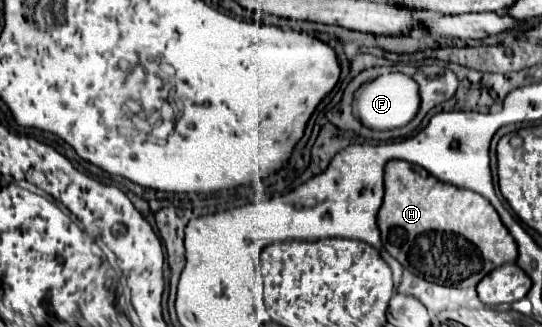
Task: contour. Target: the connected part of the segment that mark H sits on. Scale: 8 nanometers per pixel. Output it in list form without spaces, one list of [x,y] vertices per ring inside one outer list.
[[[390,160],[386,164],[384,190],[386,190],[384,204],[378,212],[378,228],[382,234],[382,244],[388,250],[388,254],[398,258],[400,264],[412,274],[442,286],[470,288],[476,286],[488,272],[492,272],[494,266],[516,262],[518,250],[514,238],[502,224],[498,212],[484,196],[472,190],[462,190],[446,182],[440,182],[424,168],[402,160]]]

